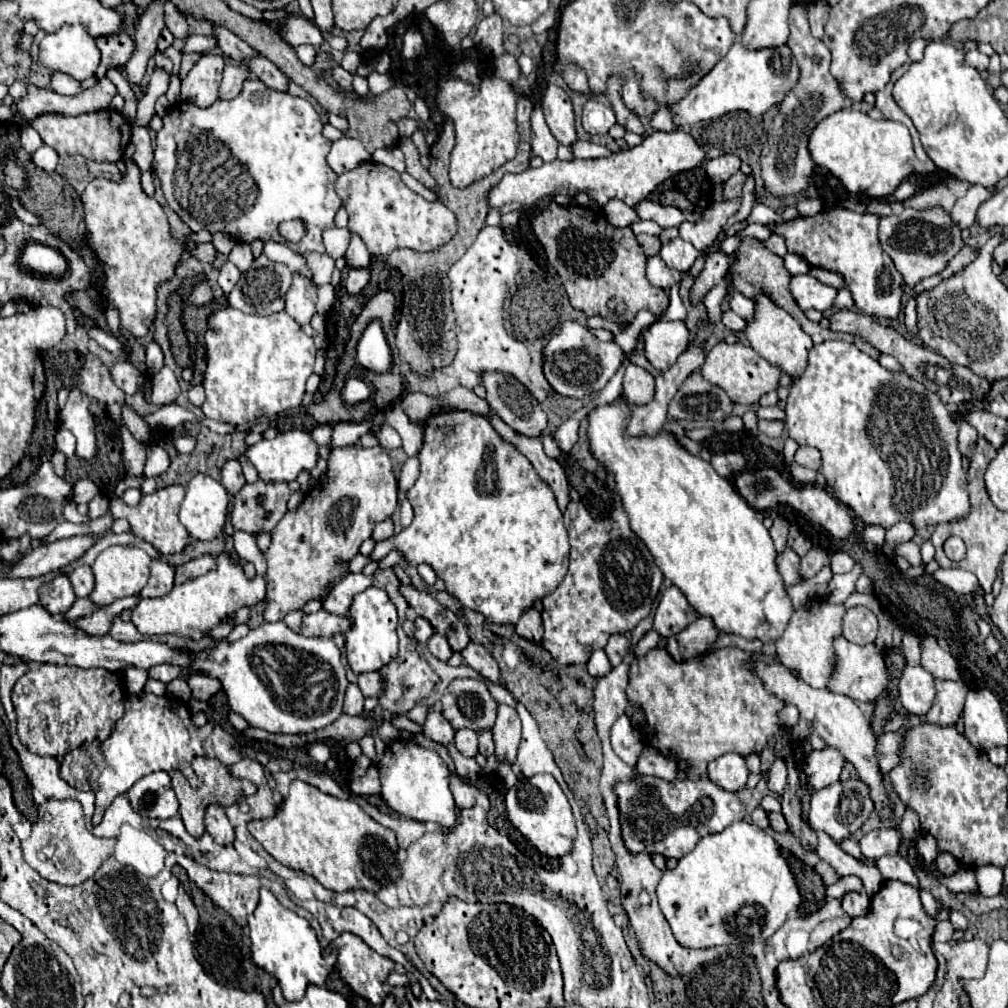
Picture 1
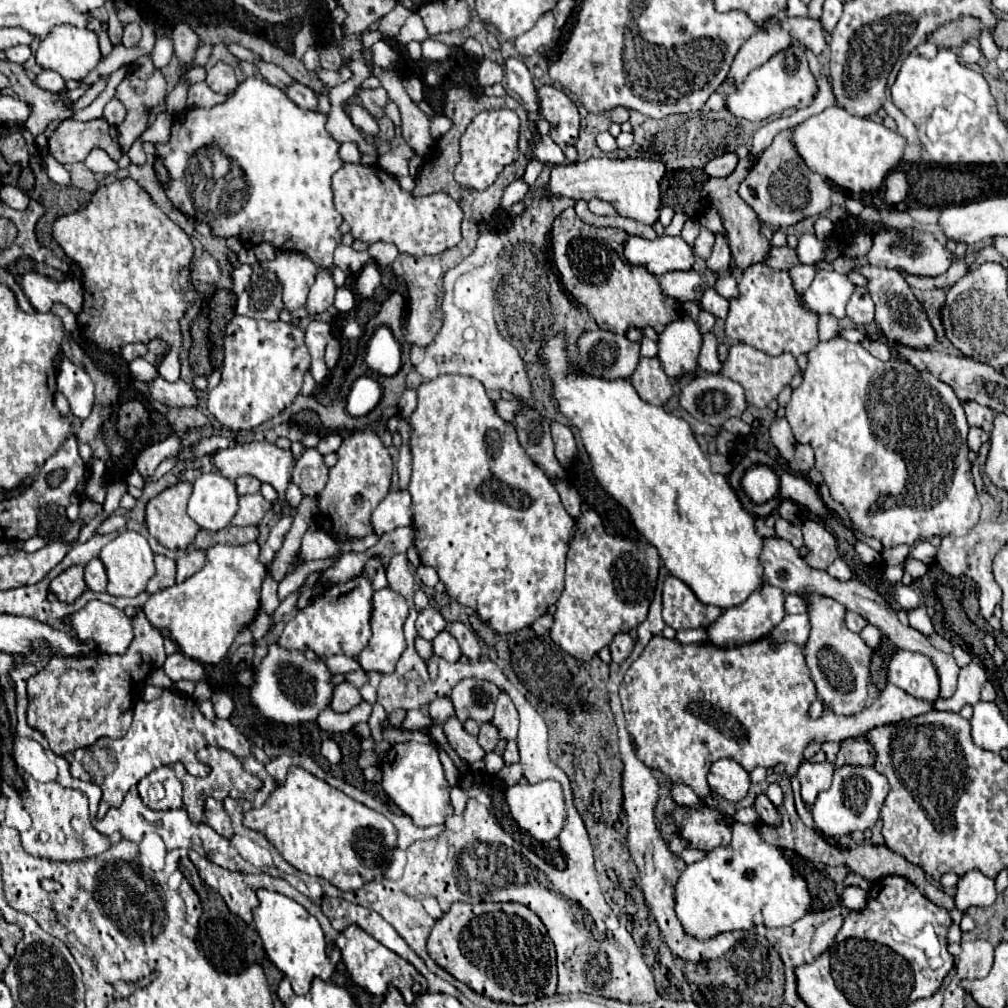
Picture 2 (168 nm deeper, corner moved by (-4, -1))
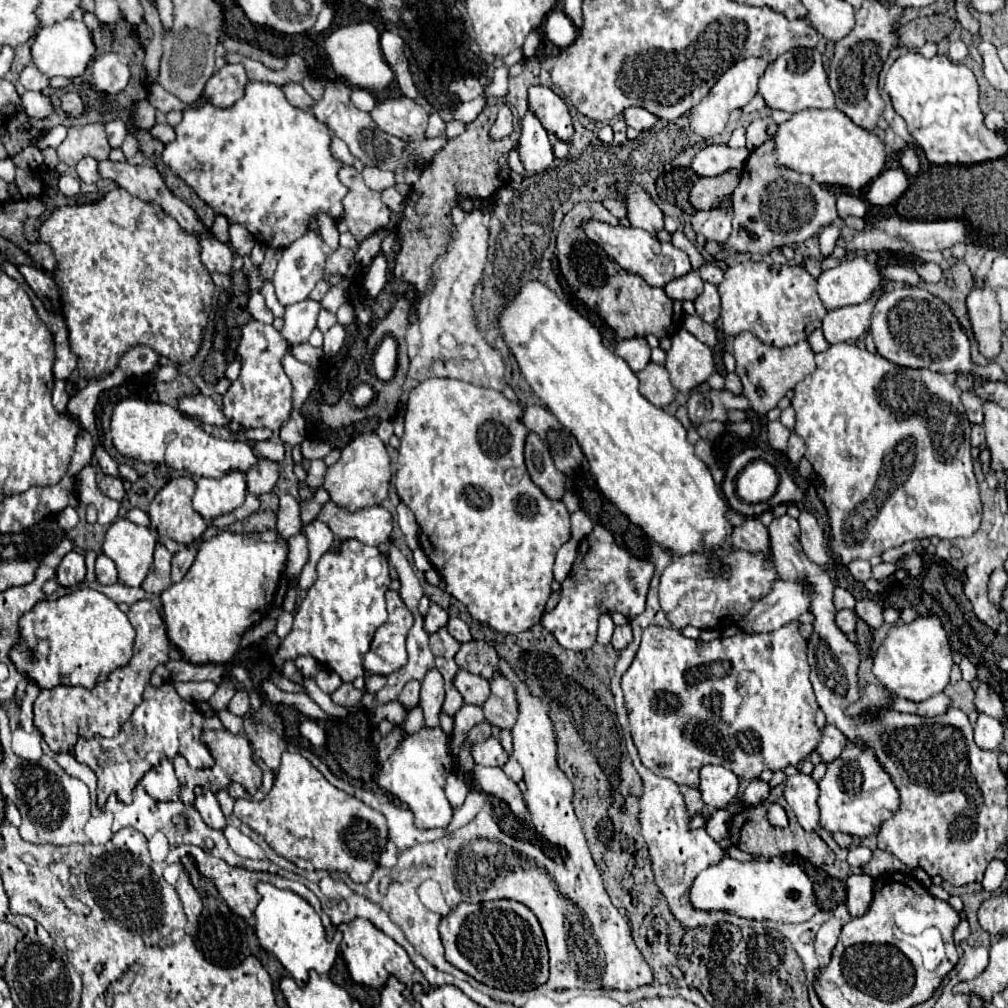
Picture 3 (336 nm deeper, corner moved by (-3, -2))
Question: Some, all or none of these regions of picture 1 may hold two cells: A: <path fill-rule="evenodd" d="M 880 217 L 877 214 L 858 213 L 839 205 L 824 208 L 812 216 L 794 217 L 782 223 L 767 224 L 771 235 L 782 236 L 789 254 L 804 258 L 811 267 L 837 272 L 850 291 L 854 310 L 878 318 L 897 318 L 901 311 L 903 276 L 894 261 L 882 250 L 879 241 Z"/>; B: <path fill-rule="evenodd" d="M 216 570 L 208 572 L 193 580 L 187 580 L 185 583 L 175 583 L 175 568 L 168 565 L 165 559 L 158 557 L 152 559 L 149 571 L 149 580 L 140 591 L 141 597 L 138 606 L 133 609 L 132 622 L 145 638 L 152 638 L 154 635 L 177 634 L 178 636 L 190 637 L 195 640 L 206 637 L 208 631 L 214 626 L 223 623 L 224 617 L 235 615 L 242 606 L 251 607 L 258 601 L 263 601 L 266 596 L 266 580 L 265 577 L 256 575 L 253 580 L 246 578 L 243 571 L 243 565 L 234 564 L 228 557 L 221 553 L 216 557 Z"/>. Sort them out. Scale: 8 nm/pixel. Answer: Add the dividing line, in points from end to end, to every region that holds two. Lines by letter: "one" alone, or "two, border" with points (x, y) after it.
A: one
B: two, border (176, 584), (160, 597), (141, 597)

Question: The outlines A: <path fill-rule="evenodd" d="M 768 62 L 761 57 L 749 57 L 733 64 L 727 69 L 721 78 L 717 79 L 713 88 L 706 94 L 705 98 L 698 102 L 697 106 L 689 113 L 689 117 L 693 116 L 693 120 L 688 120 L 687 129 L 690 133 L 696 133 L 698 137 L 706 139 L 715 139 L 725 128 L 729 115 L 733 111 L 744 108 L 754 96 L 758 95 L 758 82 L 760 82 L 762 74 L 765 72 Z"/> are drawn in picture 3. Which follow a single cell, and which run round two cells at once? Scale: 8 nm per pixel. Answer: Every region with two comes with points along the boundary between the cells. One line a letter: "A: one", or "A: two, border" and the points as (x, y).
A: one

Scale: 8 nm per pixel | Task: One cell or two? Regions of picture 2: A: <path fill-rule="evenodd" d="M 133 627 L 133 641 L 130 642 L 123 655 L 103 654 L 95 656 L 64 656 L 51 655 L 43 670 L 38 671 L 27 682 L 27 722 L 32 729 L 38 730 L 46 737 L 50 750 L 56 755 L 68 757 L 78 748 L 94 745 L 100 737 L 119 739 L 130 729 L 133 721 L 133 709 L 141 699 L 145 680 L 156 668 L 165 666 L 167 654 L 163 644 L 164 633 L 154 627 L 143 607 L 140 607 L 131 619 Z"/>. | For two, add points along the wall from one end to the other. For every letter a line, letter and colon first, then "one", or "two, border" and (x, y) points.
A: one

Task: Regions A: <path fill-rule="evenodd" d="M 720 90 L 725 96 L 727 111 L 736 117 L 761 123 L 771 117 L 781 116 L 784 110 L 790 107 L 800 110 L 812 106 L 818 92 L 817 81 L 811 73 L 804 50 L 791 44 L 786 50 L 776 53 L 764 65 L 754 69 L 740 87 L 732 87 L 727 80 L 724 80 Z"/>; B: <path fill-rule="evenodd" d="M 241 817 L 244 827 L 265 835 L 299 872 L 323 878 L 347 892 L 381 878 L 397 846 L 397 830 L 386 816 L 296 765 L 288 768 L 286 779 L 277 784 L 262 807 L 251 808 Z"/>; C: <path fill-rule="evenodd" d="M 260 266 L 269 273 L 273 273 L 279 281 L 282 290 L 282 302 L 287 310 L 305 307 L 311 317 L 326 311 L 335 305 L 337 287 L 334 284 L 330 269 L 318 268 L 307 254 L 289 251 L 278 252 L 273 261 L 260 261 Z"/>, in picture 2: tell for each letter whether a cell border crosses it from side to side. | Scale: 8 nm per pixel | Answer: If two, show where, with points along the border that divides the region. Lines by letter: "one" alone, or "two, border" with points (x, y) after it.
A: one
B: one
C: two, border (319, 268), (314, 281), (309, 287), (304, 305)

